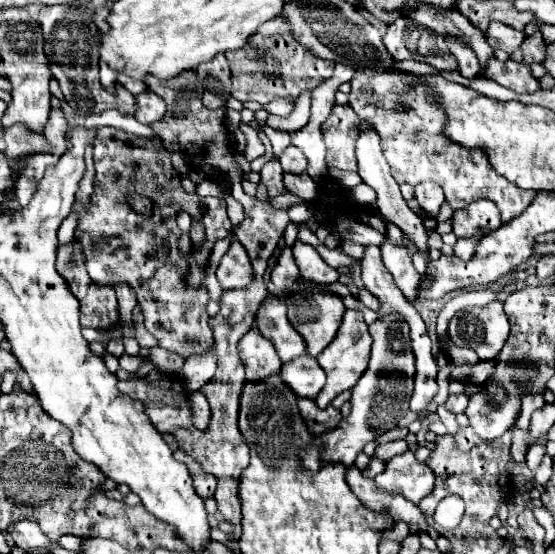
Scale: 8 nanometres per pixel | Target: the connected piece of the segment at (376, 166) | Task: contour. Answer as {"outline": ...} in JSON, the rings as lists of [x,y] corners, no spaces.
{"outline":[[[361,120],[357,124],[357,130],[359,130],[359,138],[357,138],[357,144],[355,144],[355,156],[357,156],[357,166],[359,166],[359,176],[363,178],[365,184],[369,184],[375,192],[377,192],[377,208],[381,212],[381,216],[387,220],[387,222],[393,222],[397,228],[401,228],[401,232],[417,246],[417,250],[425,256],[425,262],[429,262],[429,244],[427,244],[427,228],[423,226],[423,220],[407,206],[407,202],[403,200],[401,192],[399,192],[399,184],[393,180],[391,176],[391,170],[389,170],[389,164],[383,156],[383,150],[381,150],[381,144],[379,144],[379,134],[375,132],[373,124]]]}

